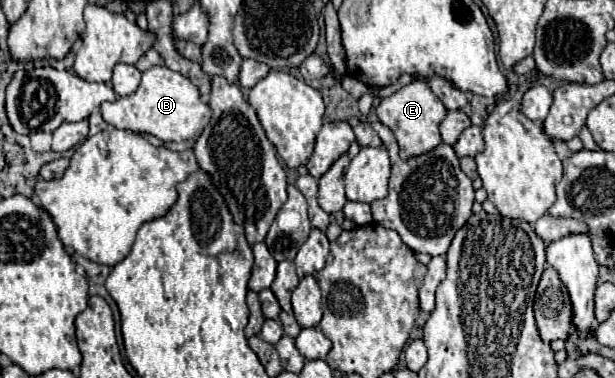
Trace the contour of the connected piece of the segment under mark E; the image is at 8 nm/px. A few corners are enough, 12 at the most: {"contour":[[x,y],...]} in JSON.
{"contour":[[413,79],[381,99],[377,117],[401,159],[433,151],[447,109]]}

